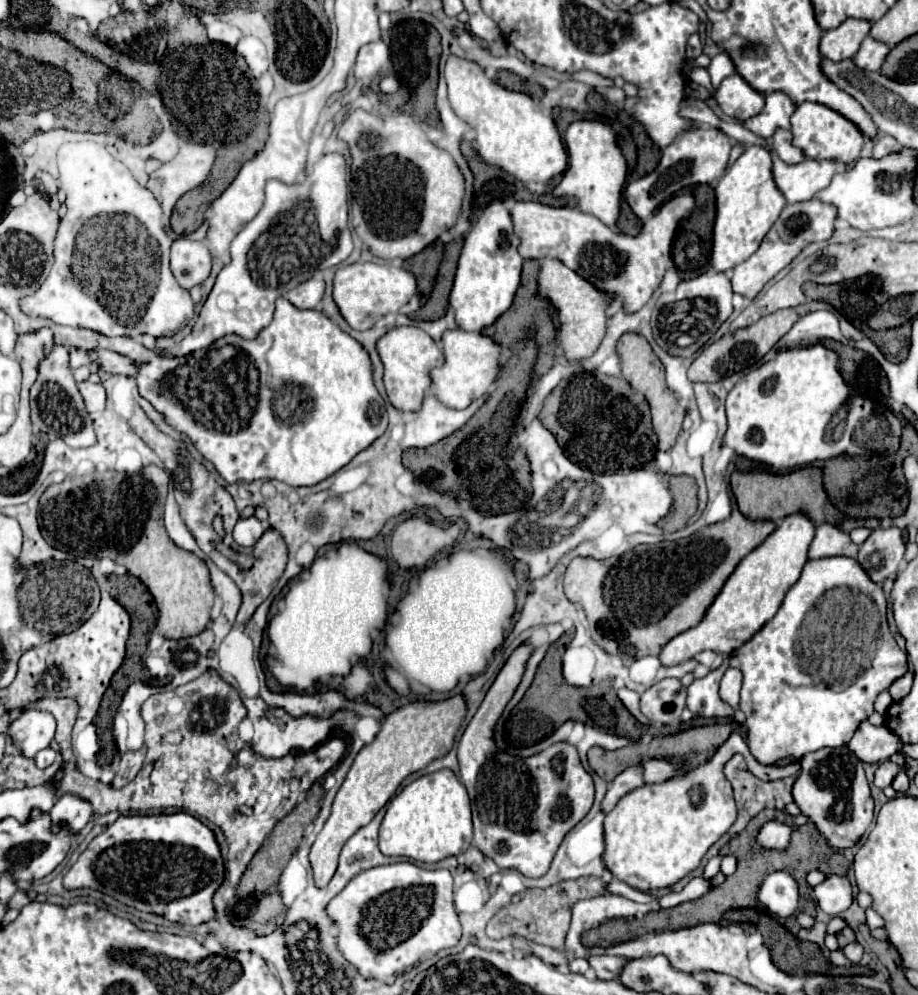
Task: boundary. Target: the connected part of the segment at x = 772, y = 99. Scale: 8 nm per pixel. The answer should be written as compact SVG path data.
M774 91L770 95L766 95L764 111L760 115L744 121L744 125L752 133L768 139L774 133L774 129L790 127L790 117L792 117L794 109L796 107L794 107L794 103L790 103L788 95L782 95L782 91Z

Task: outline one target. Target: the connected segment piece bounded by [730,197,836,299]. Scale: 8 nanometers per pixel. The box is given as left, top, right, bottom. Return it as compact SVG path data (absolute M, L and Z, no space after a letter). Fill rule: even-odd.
M810 199L806 203L794 203L794 205L786 205L784 211L780 213L778 221L772 225L772 229L766 233L764 241L760 243L758 251L744 263L740 263L738 267L734 267L732 271L732 291L754 299L760 289L778 273L782 271L792 259L796 259L800 255L800 251L814 243L814 241L826 241L832 237L834 233L834 207L826 207L826 203L818 203L818 199Z

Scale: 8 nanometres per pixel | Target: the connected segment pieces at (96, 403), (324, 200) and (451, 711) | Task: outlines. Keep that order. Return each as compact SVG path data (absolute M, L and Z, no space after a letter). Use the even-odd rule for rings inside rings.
M82 381L78 385L82 397L84 397L84 403L86 403L86 410L89 415L93 417L97 416L98 412L102 412L105 409L106 404L106 391L100 383L90 383L90 381Z
M330 153L322 157L314 165L314 173L306 179L304 185L308 189L308 195L300 195L300 185L284 187L282 183L276 183L276 181L270 181L266 185L266 203L262 211L250 223L246 223L240 229L240 233L234 237L232 247L230 247L232 261L218 273L214 289L200 311L200 317L198 317L200 321L196 321L190 337L186 337L180 343L180 351L178 351L180 355L188 355L196 349L204 349L226 335L254 339L270 323L272 313L274 313L274 301L278 299L278 295L286 295L286 291L308 281L316 273L316 269L328 269L332 265L338 265L352 253L352 237L348 229L348 203L346 203L348 191L346 191L344 157L338 153Z
M454 695L438 703L422 703L422 701L408 703L406 707L400 707L398 711L384 717L376 739L370 745L362 747L362 751L356 755L340 791L334 797L332 813L310 849L308 859L314 871L316 887L326 887L330 883L344 843L360 827L372 821L372 817L396 793L400 783L408 775L424 769L430 761L444 757L454 747L454 737L456 737L456 731L460 729L464 715L466 715L464 697Z

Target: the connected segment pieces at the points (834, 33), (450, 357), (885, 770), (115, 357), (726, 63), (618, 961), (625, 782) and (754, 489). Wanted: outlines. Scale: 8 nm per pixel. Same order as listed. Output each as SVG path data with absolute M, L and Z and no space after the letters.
M846 19L840 27L826 31L820 41L820 55L838 63L854 57L862 39L870 33L870 23L862 19Z
M452 329L442 335L444 365L430 371L432 391L438 401L450 409L466 409L472 401L480 399L496 379L500 345L482 333L466 333L462 329Z
M892 761L880 763L880 765L876 767L876 771L874 771L874 785L880 787L880 789L888 787L888 785L892 783L892 779L896 777L898 771L900 771L900 767L898 767L896 763L892 763Z
M94 349L94 363L108 371L108 373L114 373L114 375L134 375L136 373L136 367L134 363L130 363L128 359L122 359L122 355L114 353L114 351L108 351L108 349Z
M718 53L712 63L708 65L708 73L710 73L710 79L712 79L712 87L716 89L722 79L726 79L728 75L734 73L734 65L730 63L730 57L726 53Z
M600 955L600 957L590 957L588 963L596 971L598 979L618 979L622 969L630 963L630 957L610 957L610 955Z
M642 763L638 765L632 765L628 769L624 769L608 787L608 793L602 801L602 811L608 813L626 793L630 793L632 789L638 789L644 785L644 777L642 777L644 769L642 769Z
M804 467L798 471L792 471L788 475L772 475L764 471L754 473L732 473L730 479L732 493L736 497L736 503L744 517L750 521L778 521L792 513L804 513L810 517L816 525L820 523L834 523L838 525L842 519L840 511L828 501L826 491L822 487L822 471L820 467Z

